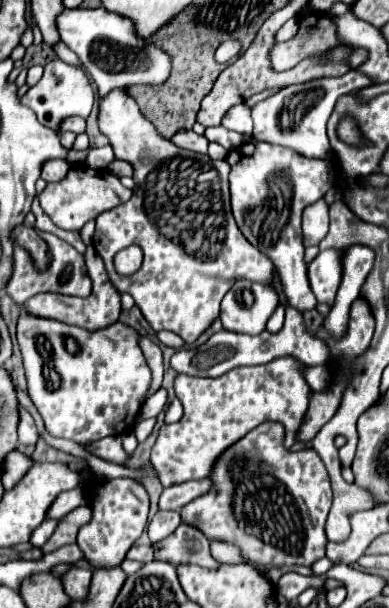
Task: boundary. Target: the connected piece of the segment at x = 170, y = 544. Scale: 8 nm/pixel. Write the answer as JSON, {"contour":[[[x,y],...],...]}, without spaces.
{"contour":[[[180,523],[180,527],[154,545],[156,559],[164,559],[174,565],[200,565],[208,569],[218,569],[220,563],[210,555],[210,541],[200,529]]]}

